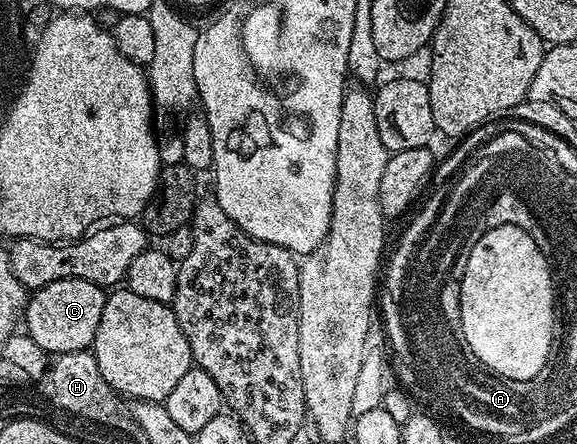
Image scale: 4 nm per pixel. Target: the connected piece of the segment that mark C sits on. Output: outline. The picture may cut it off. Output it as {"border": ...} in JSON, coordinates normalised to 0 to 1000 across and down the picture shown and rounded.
{"border":[[[104,628],[97,637],[83,637],[83,646],[69,646],[50,662],[42,689],[43,748],[83,800],[154,788],[163,773],[166,736],[173,736],[173,709],[180,709],[180,682],[185,667],[185,653],[179,644],[153,637],[153,628]]]}

